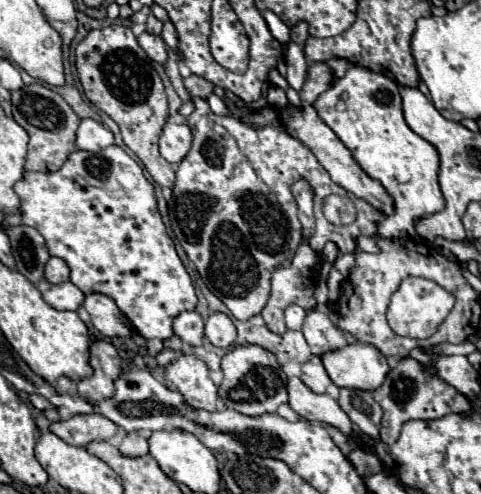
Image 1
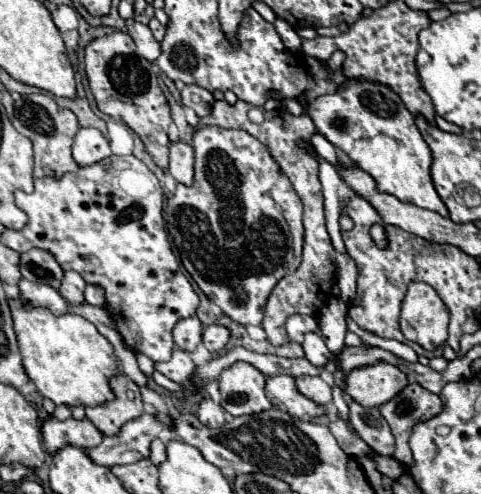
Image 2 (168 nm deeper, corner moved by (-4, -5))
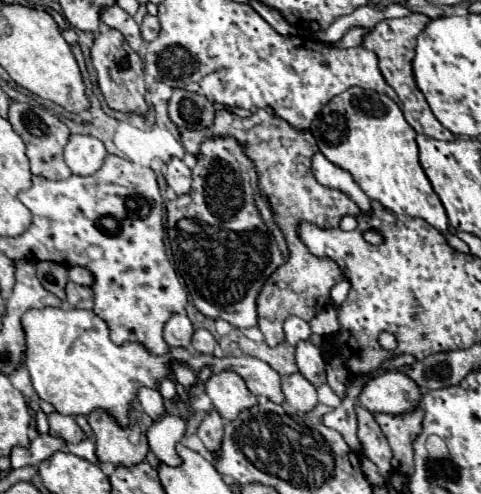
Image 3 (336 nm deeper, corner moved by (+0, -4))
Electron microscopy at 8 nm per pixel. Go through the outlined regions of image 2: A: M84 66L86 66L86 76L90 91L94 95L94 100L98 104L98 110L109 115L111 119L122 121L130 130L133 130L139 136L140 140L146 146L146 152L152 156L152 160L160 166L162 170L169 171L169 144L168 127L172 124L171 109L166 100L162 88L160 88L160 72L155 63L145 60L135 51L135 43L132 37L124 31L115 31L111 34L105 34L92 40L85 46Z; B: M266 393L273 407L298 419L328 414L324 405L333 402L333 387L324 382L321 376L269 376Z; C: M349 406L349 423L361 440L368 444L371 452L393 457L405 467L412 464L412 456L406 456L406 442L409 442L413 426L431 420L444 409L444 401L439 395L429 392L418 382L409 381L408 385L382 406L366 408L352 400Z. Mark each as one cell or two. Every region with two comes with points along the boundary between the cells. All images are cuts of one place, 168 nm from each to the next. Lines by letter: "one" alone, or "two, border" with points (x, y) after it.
A: one
B: two, border (295, 377), (295, 387), (301, 393), (323, 405)
C: two, border (379, 407), (379, 411), (394, 438), (393, 456)

